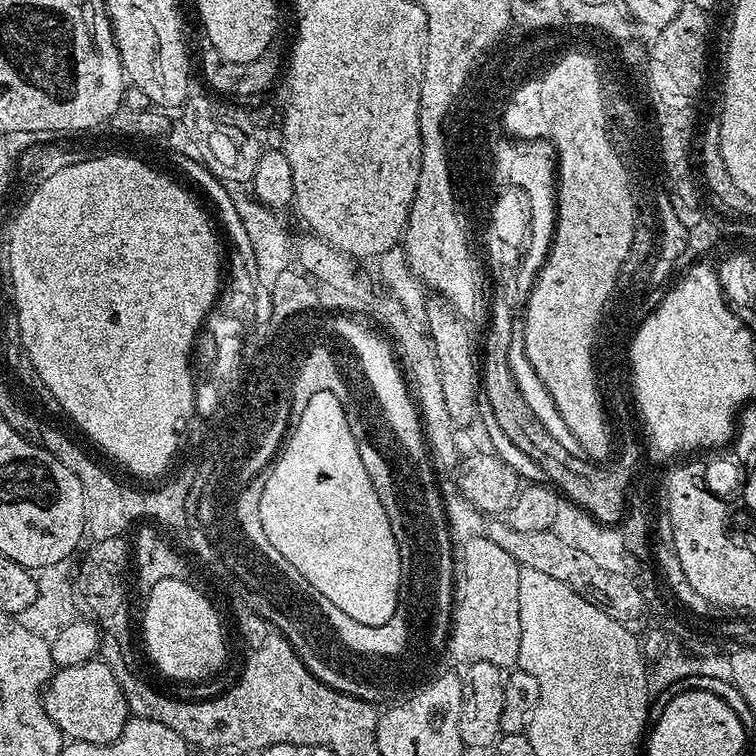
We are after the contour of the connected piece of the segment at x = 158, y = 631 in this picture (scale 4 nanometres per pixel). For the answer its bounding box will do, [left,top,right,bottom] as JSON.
[144,579,222,680]

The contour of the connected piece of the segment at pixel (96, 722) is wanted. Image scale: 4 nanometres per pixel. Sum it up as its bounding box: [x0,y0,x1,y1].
[42,658,130,746]

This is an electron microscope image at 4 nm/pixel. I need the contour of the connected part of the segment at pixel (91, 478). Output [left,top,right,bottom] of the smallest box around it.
[44,436,160,537]

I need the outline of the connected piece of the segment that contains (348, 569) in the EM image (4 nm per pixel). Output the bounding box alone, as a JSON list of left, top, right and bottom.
[261,393,400,627]

